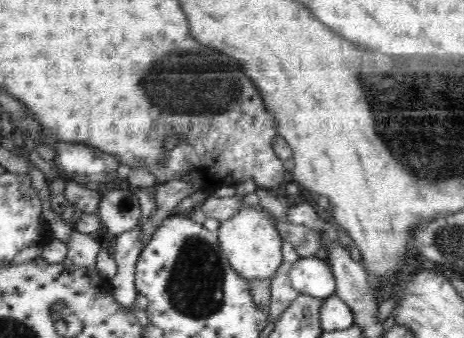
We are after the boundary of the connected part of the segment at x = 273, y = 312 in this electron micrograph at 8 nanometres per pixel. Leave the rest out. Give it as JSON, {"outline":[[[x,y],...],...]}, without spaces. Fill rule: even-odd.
{"outline":[[[283,260],[280,268],[272,275],[270,281],[270,322],[275,322],[300,294],[291,285],[290,270],[291,265]]]}

